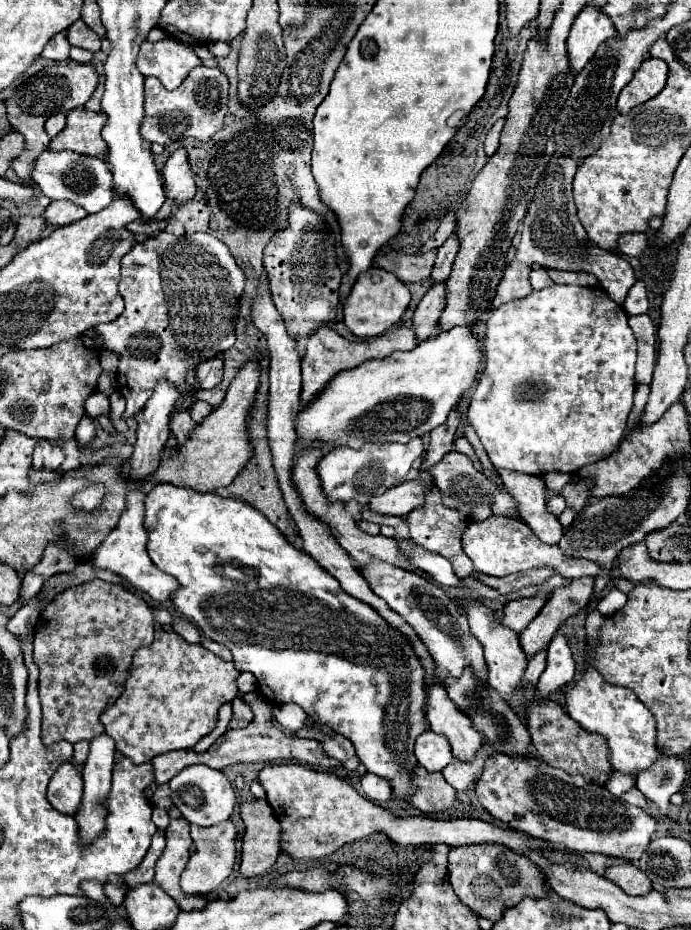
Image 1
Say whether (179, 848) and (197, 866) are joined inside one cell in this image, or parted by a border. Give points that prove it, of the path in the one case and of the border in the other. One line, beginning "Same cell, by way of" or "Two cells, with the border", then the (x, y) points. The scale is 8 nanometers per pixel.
Two cells, with the border (191, 855), (180, 879), (181, 890), (186, 895), (193, 895), (199, 898), (208, 897)

